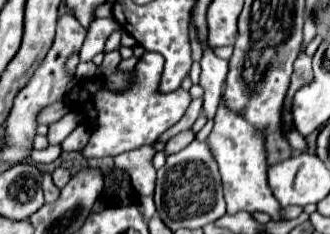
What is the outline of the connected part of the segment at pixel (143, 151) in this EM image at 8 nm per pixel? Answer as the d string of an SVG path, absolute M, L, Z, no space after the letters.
M144 145L140 149L122 153L114 157L114 165L132 177L132 185L138 195L152 195L154 193L154 183L156 183L156 169L152 165L154 157L154 147Z

